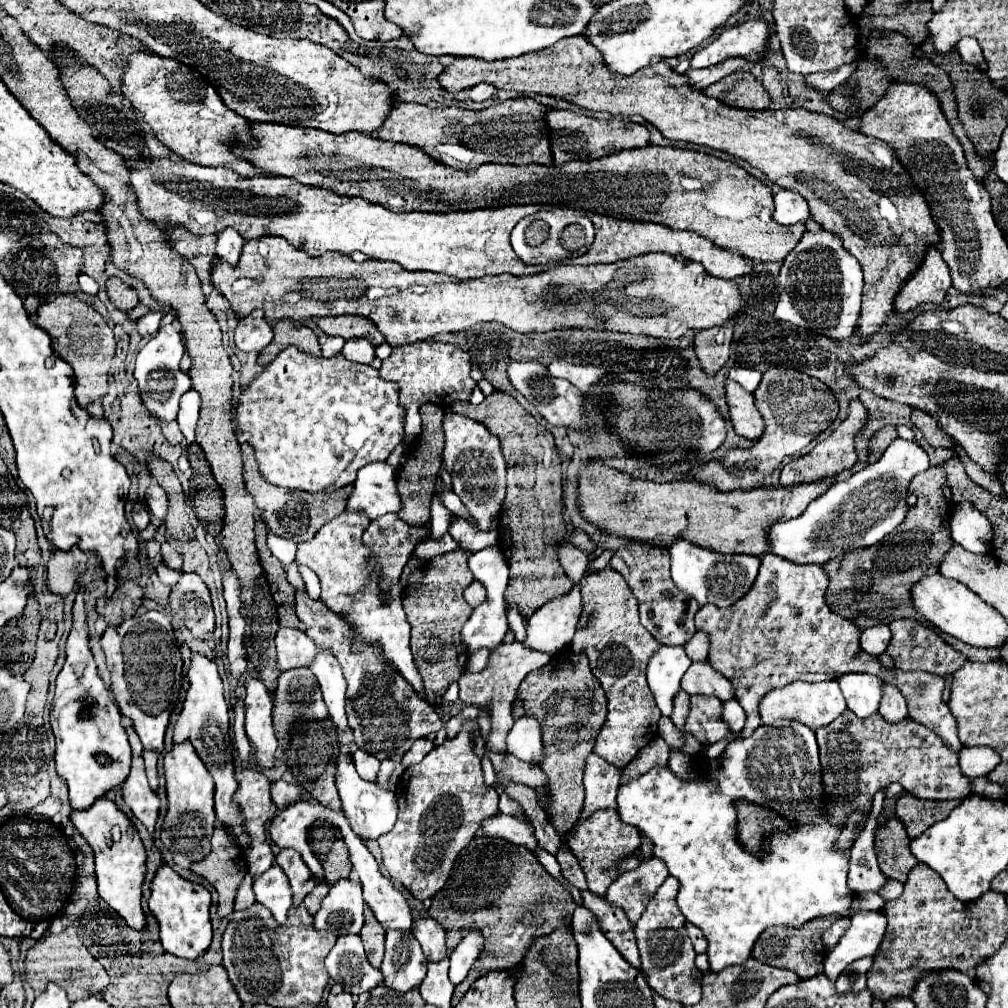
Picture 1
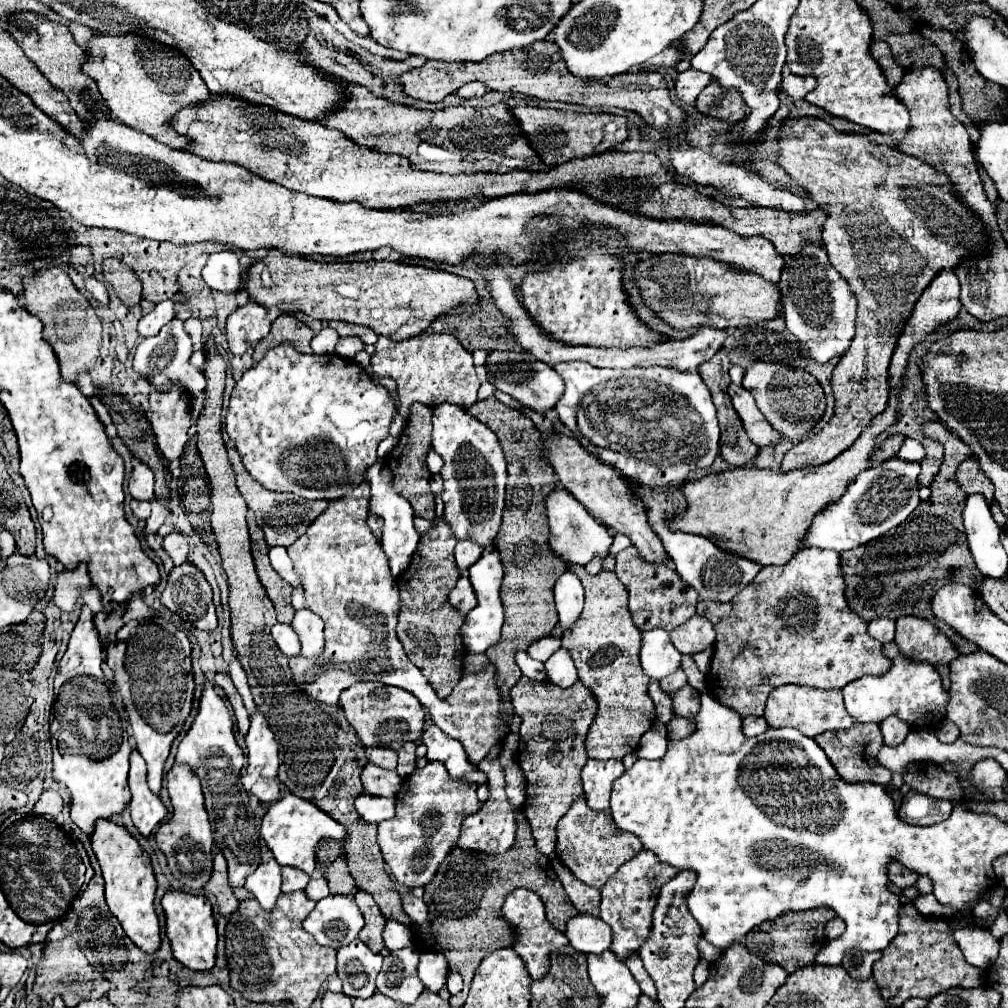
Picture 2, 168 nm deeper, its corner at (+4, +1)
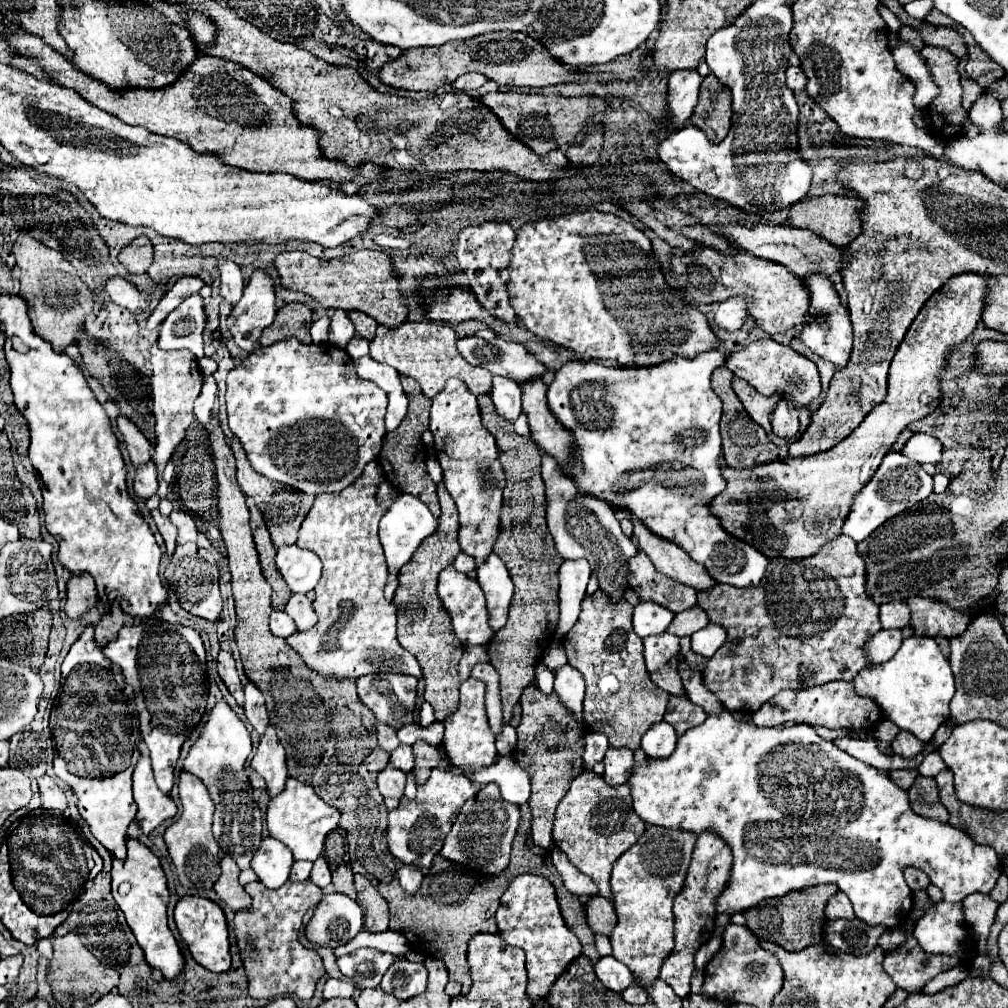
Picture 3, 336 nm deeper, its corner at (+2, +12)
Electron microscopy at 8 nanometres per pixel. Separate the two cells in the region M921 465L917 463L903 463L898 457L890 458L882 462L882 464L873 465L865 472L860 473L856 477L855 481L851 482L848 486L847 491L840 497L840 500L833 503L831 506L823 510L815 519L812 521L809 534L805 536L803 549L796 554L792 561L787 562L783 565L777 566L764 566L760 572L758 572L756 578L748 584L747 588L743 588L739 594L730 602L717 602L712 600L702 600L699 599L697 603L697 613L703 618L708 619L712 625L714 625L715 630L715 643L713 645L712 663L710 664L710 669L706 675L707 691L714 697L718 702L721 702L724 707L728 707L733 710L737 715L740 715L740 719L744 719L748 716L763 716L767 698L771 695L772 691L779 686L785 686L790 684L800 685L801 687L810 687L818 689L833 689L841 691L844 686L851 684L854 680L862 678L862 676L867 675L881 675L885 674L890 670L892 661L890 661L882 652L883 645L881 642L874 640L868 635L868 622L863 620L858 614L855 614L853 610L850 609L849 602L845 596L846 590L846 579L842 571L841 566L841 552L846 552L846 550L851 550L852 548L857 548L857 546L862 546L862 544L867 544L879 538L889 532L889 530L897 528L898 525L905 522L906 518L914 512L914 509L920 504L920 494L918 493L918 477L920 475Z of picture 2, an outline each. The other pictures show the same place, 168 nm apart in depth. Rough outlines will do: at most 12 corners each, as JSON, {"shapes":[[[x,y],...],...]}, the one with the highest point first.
{"shapes":[[[921,465],[860,473],[815,517],[803,547],[846,552],[920,504]],[[803,547],[714,625],[707,691],[763,716],[779,686],[841,691],[892,661],[841,553]]]}

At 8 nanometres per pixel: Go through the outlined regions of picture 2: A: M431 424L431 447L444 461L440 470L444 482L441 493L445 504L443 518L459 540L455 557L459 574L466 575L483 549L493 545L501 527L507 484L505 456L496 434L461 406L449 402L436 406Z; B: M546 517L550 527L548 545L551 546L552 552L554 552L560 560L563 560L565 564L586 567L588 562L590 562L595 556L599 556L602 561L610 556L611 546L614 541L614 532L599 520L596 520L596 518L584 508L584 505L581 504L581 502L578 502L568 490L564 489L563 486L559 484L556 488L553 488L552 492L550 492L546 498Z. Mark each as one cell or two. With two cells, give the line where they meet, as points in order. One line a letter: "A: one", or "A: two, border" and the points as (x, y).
A: two, border (459, 541), (471, 539), (482, 549)
B: one

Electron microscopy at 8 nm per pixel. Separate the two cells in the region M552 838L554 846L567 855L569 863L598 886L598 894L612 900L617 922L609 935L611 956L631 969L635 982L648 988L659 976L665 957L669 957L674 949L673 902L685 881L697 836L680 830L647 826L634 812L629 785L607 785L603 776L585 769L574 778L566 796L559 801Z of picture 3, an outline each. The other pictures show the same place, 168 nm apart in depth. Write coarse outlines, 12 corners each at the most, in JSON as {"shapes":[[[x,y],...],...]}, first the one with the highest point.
{"shapes":[[[585,769],[552,838],[613,900],[612,866],[647,824],[629,785]],[[647,826],[612,866],[611,956],[648,988],[696,843]]]}

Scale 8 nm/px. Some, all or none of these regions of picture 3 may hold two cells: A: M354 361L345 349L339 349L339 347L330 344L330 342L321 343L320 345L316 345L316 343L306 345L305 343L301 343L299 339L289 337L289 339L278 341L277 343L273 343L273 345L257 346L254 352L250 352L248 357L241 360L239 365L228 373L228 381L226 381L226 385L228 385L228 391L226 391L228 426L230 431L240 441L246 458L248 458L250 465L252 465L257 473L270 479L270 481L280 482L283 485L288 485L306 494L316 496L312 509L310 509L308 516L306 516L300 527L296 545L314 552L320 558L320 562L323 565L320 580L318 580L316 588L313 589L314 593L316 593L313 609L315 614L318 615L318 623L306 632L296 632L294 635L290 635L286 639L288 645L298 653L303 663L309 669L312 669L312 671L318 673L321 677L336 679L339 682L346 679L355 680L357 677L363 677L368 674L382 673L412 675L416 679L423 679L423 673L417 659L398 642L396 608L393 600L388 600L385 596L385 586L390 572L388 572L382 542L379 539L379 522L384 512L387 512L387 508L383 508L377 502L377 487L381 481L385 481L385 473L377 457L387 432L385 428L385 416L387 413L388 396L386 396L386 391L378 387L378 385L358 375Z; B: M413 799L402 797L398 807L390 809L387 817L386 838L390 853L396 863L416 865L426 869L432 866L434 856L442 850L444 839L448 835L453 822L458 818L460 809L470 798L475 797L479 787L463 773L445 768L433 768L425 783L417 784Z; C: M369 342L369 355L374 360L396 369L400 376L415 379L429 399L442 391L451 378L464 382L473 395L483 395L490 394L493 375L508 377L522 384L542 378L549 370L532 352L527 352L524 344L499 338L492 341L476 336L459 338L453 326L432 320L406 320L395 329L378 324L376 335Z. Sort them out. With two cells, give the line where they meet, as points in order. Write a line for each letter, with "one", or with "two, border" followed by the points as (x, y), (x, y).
A: two, border (376, 460), (371, 460), (361, 470), (360, 475), (338, 493), (324, 492), (316, 496)
B: one
C: two, border (459, 338), (456, 347), (460, 354), (471, 364), (482, 366), (493, 374)

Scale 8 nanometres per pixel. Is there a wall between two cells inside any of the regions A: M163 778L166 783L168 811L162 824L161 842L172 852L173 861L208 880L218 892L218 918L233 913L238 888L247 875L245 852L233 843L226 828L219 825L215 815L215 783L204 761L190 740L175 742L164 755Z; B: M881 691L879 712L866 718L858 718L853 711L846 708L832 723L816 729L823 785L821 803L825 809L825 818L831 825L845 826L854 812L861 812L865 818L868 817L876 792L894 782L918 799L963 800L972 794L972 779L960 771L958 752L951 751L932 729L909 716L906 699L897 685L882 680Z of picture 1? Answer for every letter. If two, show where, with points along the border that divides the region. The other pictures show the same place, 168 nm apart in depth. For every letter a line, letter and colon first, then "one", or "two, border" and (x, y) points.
A: two, border (218, 824), (212, 830), (210, 850), (198, 860), (193, 861), (189, 866), (190, 869)
B: two, border (878, 712), (889, 722), (895, 722), (908, 716)

